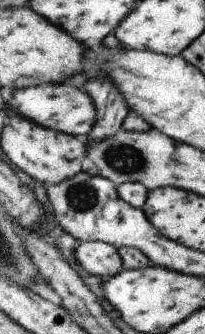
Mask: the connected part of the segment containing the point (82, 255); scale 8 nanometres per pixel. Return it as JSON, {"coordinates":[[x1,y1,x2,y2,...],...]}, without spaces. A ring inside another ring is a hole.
{"coordinates":[[87,241,77,248,75,256,85,270,102,278,114,277,126,269,120,249,105,241]]}

